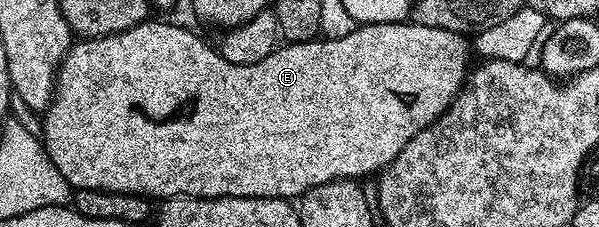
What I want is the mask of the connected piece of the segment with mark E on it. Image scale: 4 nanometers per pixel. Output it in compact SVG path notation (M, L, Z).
M155 18L146 19L138 26L134 26L128 30L122 30L116 34L99 36L96 40L77 39L72 47L69 48L68 53L64 55L64 61L61 62L60 69L56 72L56 91L52 94L52 101L48 103L48 111L43 113L42 116L42 120L44 120L44 132L42 131L44 150L48 153L50 162L54 162L54 166L58 166L62 178L66 178L69 189L89 188L90 190L121 192L122 194L134 194L135 196L147 196L149 198L155 198L155 196L160 196L159 198L167 198L170 196L199 196L201 198L210 196L274 198L275 196L279 196L281 198L299 198L303 196L305 192L310 191L314 186L325 184L331 180L361 178L360 176L368 176L371 172L373 172L373 174L379 173L381 170L388 167L388 163L400 153L402 146L406 146L406 142L410 142L410 138L417 136L423 128L430 127L431 124L449 108L452 104L452 99L460 93L460 89L464 87L470 71L470 63L468 64L468 44L464 41L467 39L465 39L461 33L442 30L434 26L422 26L415 22L362 24L353 27L353 29L353 32L348 32L345 36L336 36L333 40L317 38L307 40L306 42L298 42L297 44L285 43L283 46L277 47L275 51L269 53L268 56L262 58L261 61L254 62L252 65L236 65L234 62L227 61L219 50L213 47L213 45L211 48L202 37L195 36L190 29L179 28L176 24L163 24L162 21L155 20Z

